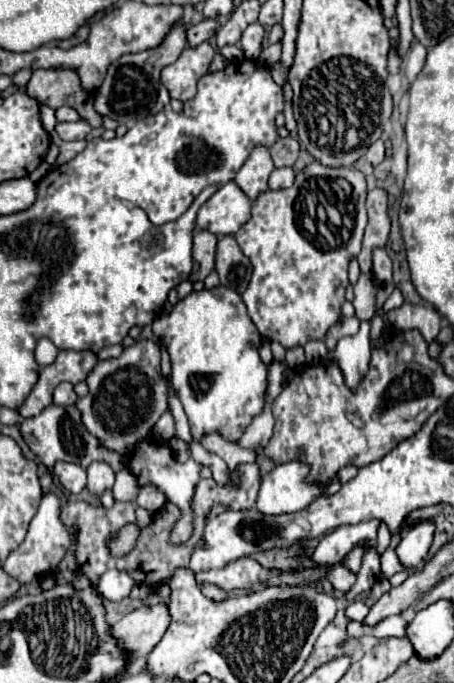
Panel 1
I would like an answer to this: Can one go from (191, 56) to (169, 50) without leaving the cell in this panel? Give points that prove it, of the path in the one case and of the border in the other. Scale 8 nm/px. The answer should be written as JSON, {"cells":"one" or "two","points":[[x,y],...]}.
{"cells":"two","points":[[172,101],[169,91],[161,82],[160,73],[165,66],[177,60],[181,52],[186,48],[186,45],[188,45]]}

